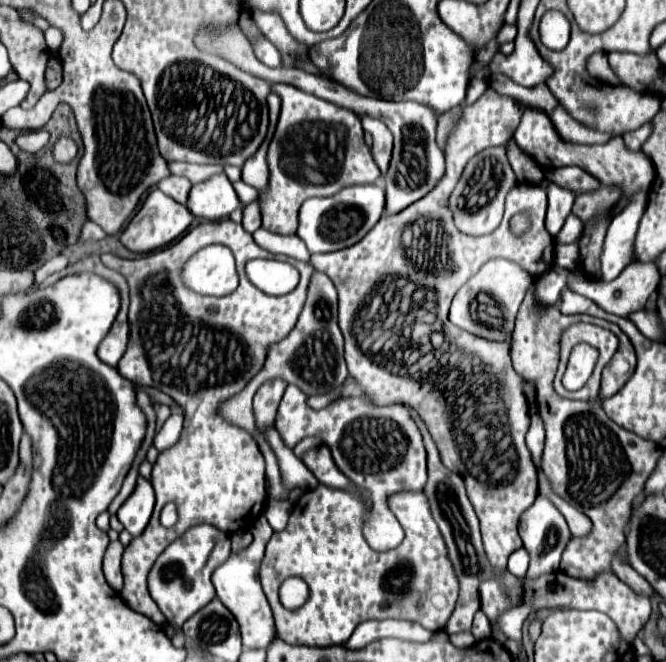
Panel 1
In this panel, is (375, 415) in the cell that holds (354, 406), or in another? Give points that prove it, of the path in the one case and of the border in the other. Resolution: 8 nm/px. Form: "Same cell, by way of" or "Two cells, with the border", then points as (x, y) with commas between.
Same cell, by way of (365, 408)

